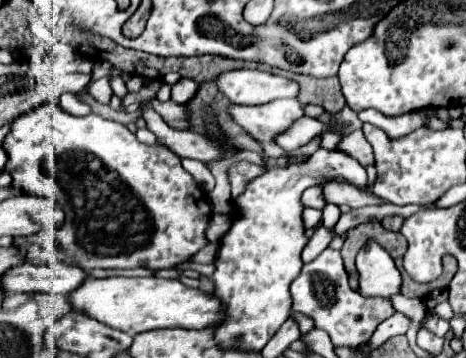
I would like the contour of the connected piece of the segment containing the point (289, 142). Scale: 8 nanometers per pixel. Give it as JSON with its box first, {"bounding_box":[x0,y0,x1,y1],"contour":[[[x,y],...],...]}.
{"bounding_box":[275,117,339,153],"contour":[[[299,117],[285,133],[279,133],[275,137],[275,143],[279,147],[283,147],[287,153],[295,151],[297,147],[307,145],[315,135],[319,135],[321,131],[331,129],[331,131],[339,131],[337,127],[329,127],[325,123],[321,123],[319,119],[311,119],[311,117]]]}

